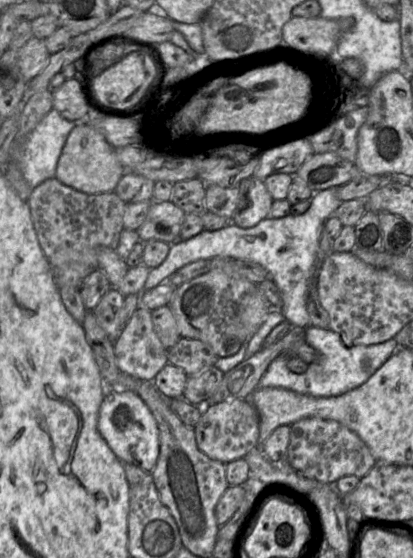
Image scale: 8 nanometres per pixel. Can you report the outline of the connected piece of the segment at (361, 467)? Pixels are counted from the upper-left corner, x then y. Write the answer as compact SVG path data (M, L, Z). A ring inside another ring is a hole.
M304 418L290 425L286 461L307 478L324 484L335 484L346 475L363 478L377 460L366 443L340 422L330 419Z

